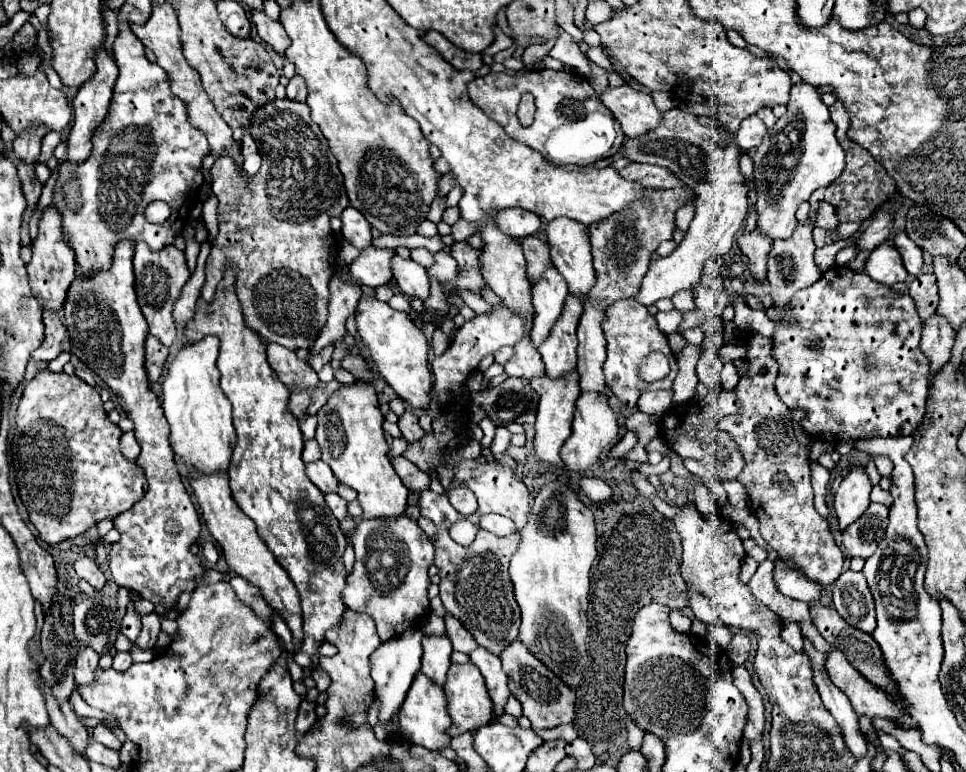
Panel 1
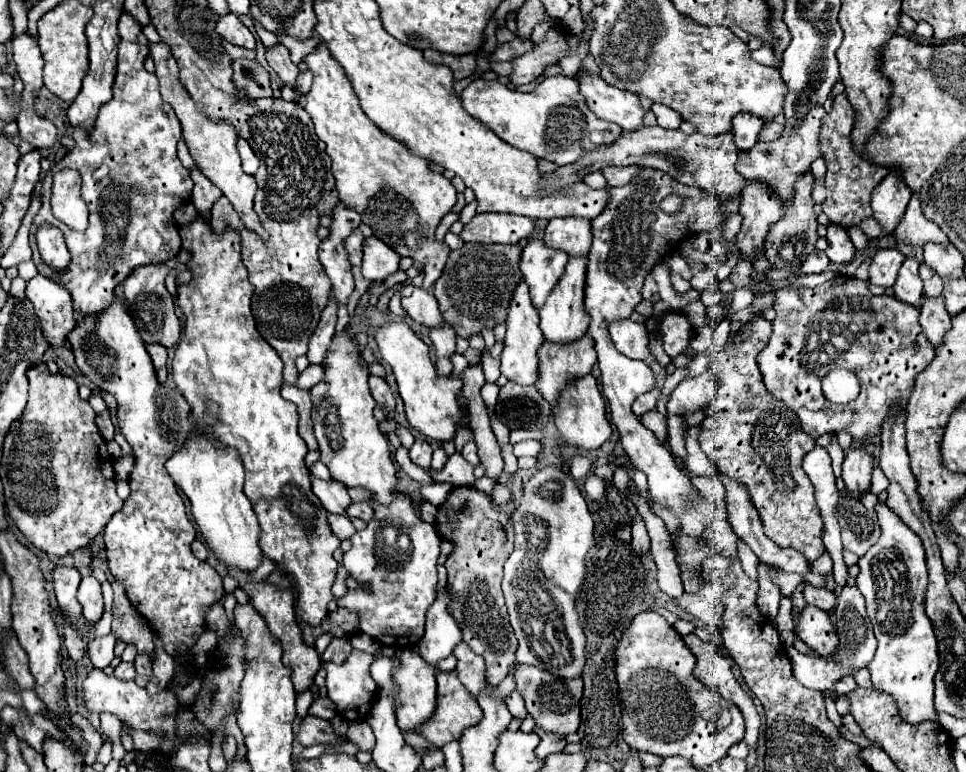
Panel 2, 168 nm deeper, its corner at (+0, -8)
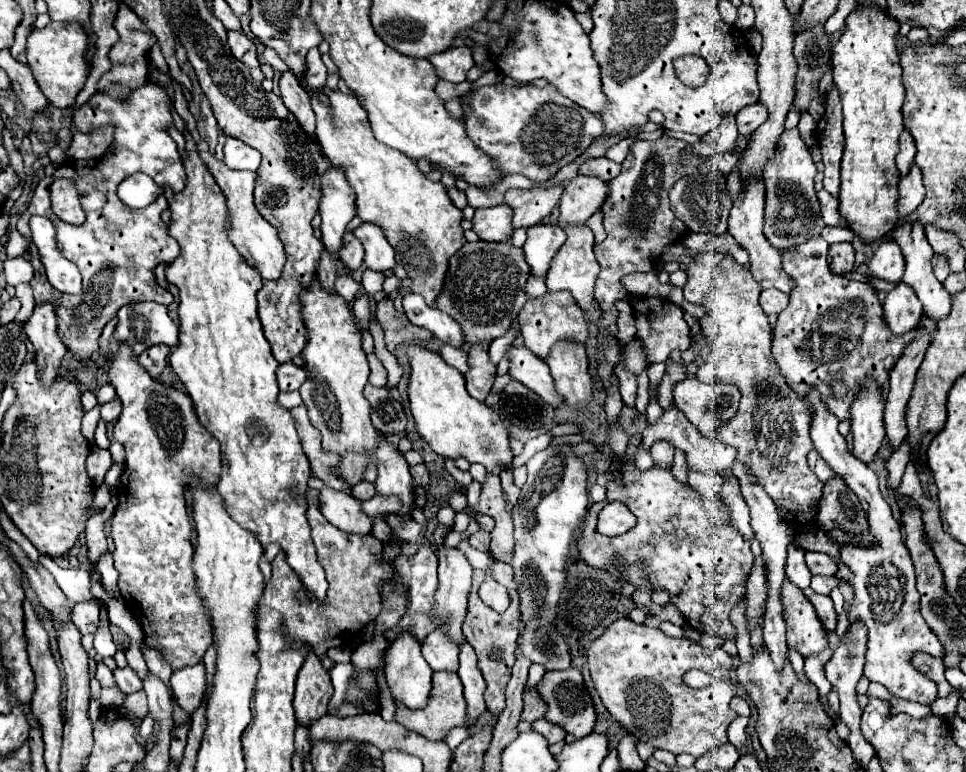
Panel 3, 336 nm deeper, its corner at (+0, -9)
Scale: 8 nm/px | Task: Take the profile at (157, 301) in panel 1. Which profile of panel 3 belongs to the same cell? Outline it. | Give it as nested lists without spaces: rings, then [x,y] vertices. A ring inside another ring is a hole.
[[[136,302],[118,310],[120,324],[116,326],[114,340],[128,344],[134,356],[140,356],[146,348],[166,344],[174,348],[178,344],[178,328],[168,316],[168,308],[156,302]]]

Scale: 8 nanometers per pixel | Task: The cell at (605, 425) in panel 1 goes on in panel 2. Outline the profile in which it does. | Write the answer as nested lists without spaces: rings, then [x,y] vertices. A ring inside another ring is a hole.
[[[586,375],[582,379],[578,379],[578,383],[572,383],[562,393],[562,399],[558,401],[558,415],[556,417],[558,417],[556,427],[562,435],[562,441],[566,445],[582,449],[582,451],[602,447],[612,435],[612,427],[606,419],[606,405],[604,405],[604,399],[602,399],[602,393],[598,389],[598,381],[594,375]]]

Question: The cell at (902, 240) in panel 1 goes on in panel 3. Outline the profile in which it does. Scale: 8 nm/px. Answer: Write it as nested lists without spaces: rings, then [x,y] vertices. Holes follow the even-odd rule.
[[[900,282],[884,300],[884,320],[894,336],[902,336],[908,330],[918,328],[922,318],[922,304],[914,290]]]

